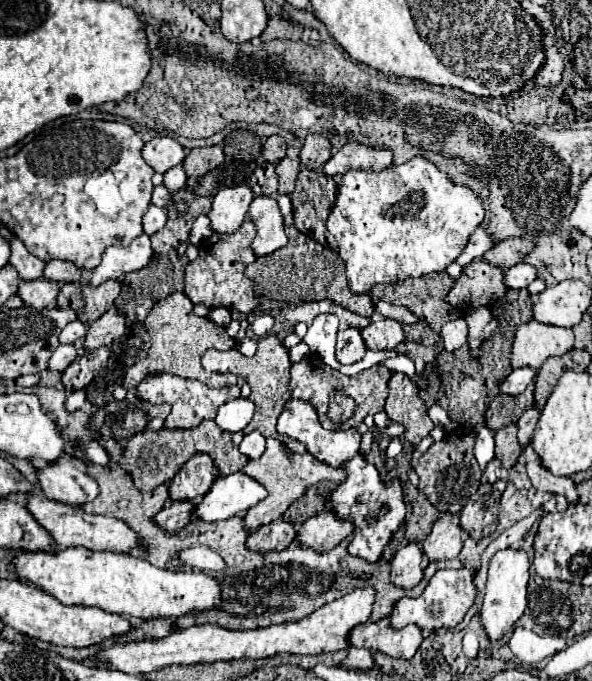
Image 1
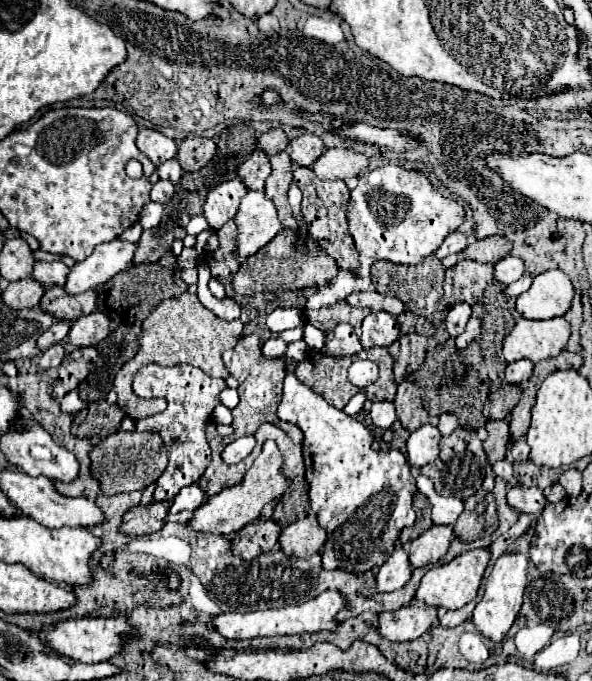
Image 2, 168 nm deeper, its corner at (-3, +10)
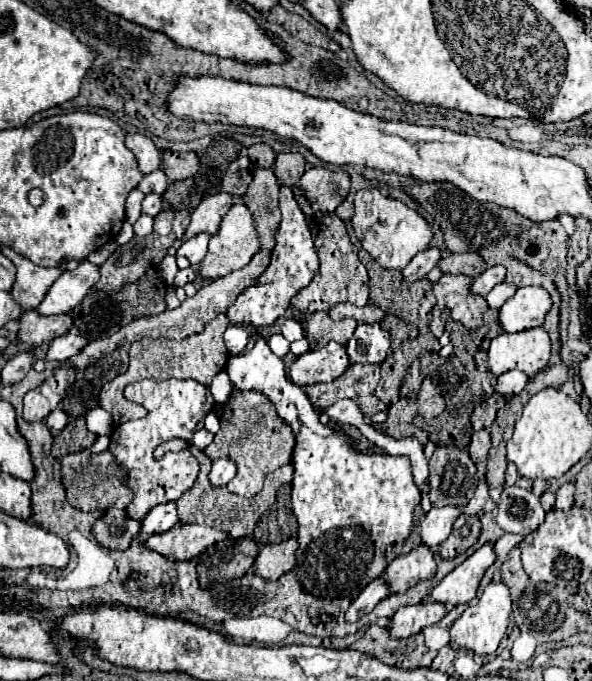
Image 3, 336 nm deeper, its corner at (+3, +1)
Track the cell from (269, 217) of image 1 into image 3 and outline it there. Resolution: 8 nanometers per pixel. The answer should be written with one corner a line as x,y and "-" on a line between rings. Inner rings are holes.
235,203
229,213
223,217
219,231
211,237
209,241
209,253
201,263
199,275
205,279
217,279
223,277
227,273
239,271
243,269
251,257
255,255
255,251
259,251
259,233
257,233
257,223
253,219
253,213
247,209
245,203

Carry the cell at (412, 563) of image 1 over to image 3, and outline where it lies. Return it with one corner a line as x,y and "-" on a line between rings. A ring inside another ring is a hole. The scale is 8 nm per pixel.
383,579
371,581
371,583
359,593
359,597
351,603
351,607
347,609
347,613
345,613
347,621
357,621
359,617
371,613
373,607
375,607
381,599
385,599
387,595
389,595
389,585
387,585

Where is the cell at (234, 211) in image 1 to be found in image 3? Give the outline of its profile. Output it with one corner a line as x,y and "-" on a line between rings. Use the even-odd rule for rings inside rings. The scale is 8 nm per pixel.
217,193
217,195
205,197
193,211
191,223
189,223
183,239
189,239
197,233
209,233
209,235
217,233
223,217
231,209
231,205
233,205
233,197
229,193

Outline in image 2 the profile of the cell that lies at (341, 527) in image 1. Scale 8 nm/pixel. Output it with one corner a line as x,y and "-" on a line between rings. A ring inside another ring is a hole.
309,512
305,518
285,526
279,536
279,548
287,556
297,558
309,558
311,554
317,554
321,546
325,544
327,532
319,526
317,516

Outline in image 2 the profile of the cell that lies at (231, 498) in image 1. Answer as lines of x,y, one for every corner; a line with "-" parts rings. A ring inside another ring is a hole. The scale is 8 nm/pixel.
191,484
187,488
181,488
181,492
173,498
173,502
169,506
169,514
177,514
181,510
197,510
207,500
209,500
209,496
197,484

